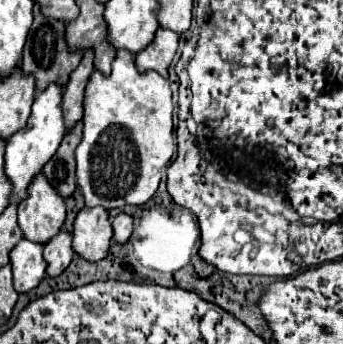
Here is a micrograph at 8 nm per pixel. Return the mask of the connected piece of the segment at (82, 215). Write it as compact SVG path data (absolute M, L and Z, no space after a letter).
M84 207L74 221L74 235L72 235L74 251L82 259L96 263L108 257L110 241L112 241L112 227L106 209Z

